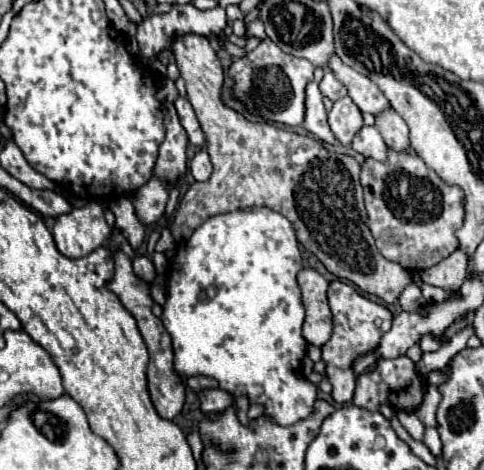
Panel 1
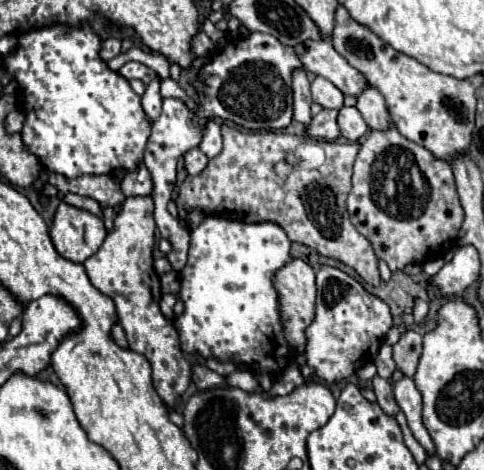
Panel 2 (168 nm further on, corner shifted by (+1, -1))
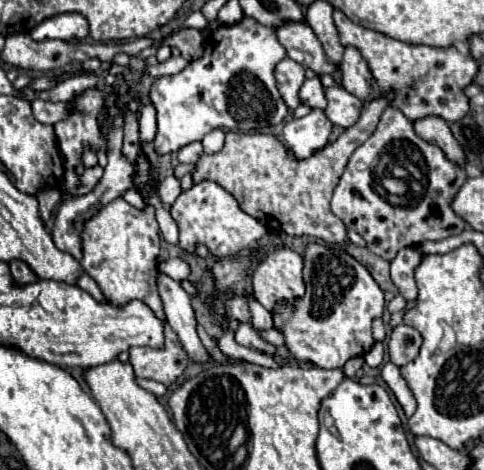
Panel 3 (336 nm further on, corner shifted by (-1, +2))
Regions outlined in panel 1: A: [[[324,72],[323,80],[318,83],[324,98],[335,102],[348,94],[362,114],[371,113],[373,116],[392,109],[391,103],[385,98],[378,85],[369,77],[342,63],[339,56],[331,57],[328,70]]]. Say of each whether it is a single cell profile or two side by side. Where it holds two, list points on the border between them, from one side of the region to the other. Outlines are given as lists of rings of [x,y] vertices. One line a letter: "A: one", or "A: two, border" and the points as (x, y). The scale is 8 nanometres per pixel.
A: two, border (328, 70), (334, 74), (348, 93)

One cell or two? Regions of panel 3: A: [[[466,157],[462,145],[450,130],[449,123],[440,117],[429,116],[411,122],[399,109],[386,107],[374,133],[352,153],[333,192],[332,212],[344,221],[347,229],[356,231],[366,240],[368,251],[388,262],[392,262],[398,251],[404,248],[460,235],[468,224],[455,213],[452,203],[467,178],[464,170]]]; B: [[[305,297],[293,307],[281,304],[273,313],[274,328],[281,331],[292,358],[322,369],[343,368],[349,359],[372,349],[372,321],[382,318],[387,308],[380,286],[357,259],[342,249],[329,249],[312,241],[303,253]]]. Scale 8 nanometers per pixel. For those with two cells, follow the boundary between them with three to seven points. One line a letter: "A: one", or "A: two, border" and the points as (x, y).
A: two, border (413, 122), (413, 130), (423, 140), (435, 144), (445, 156), (463, 169)
B: one

